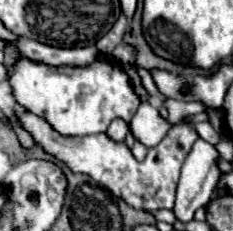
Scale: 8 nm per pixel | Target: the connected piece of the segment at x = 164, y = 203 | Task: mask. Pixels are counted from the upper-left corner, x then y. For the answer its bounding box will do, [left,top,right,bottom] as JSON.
[16,113,198,211]

